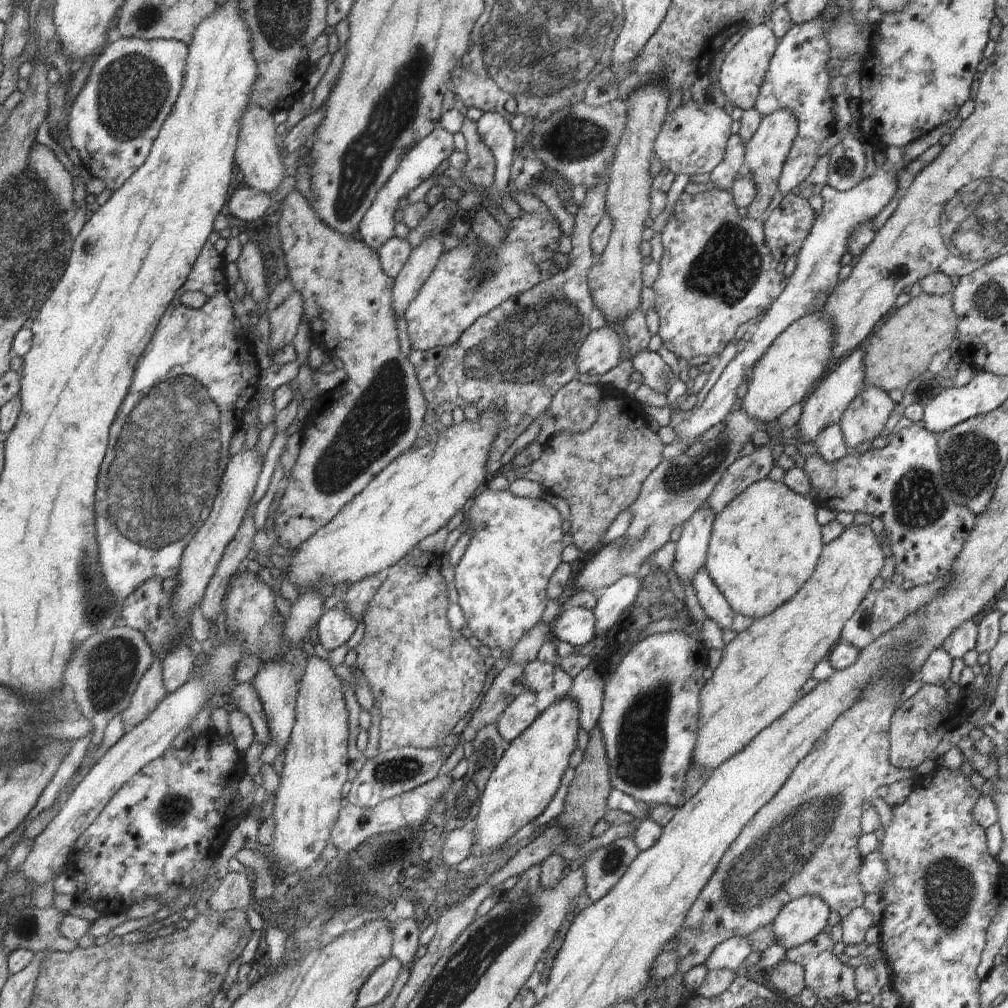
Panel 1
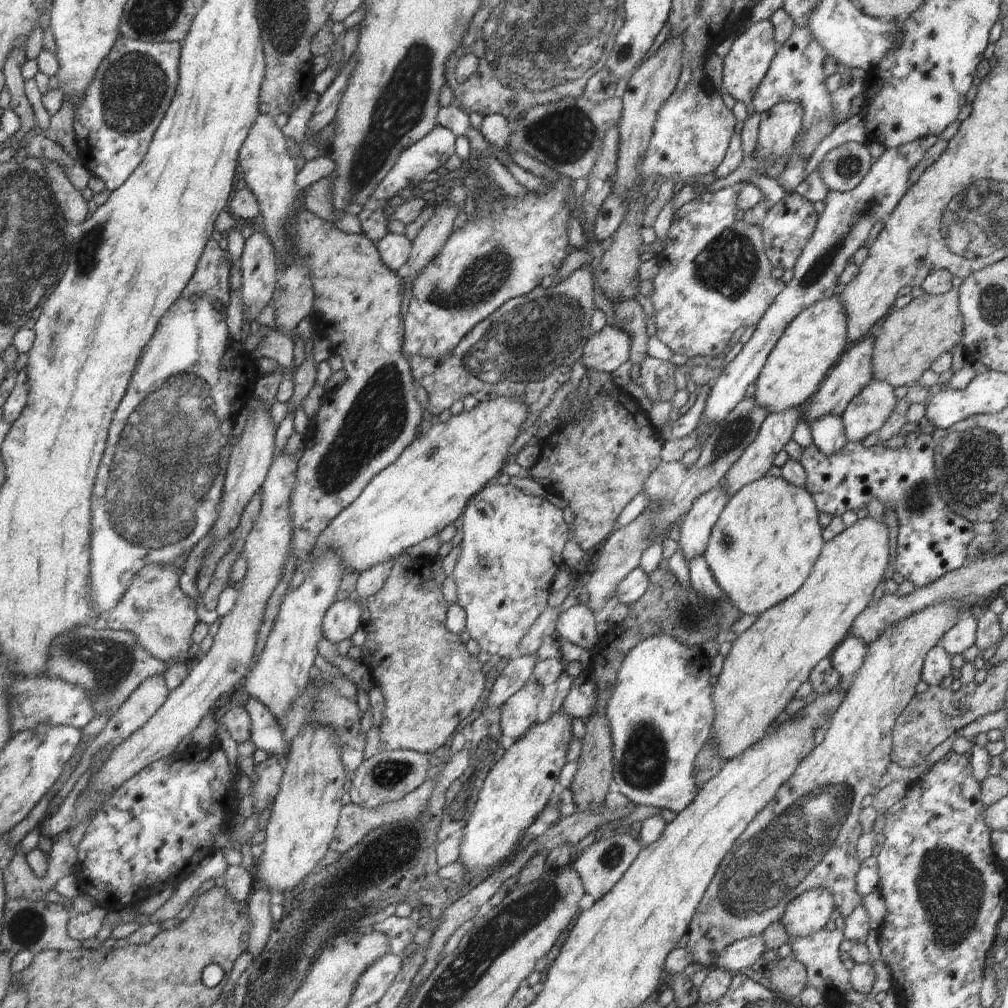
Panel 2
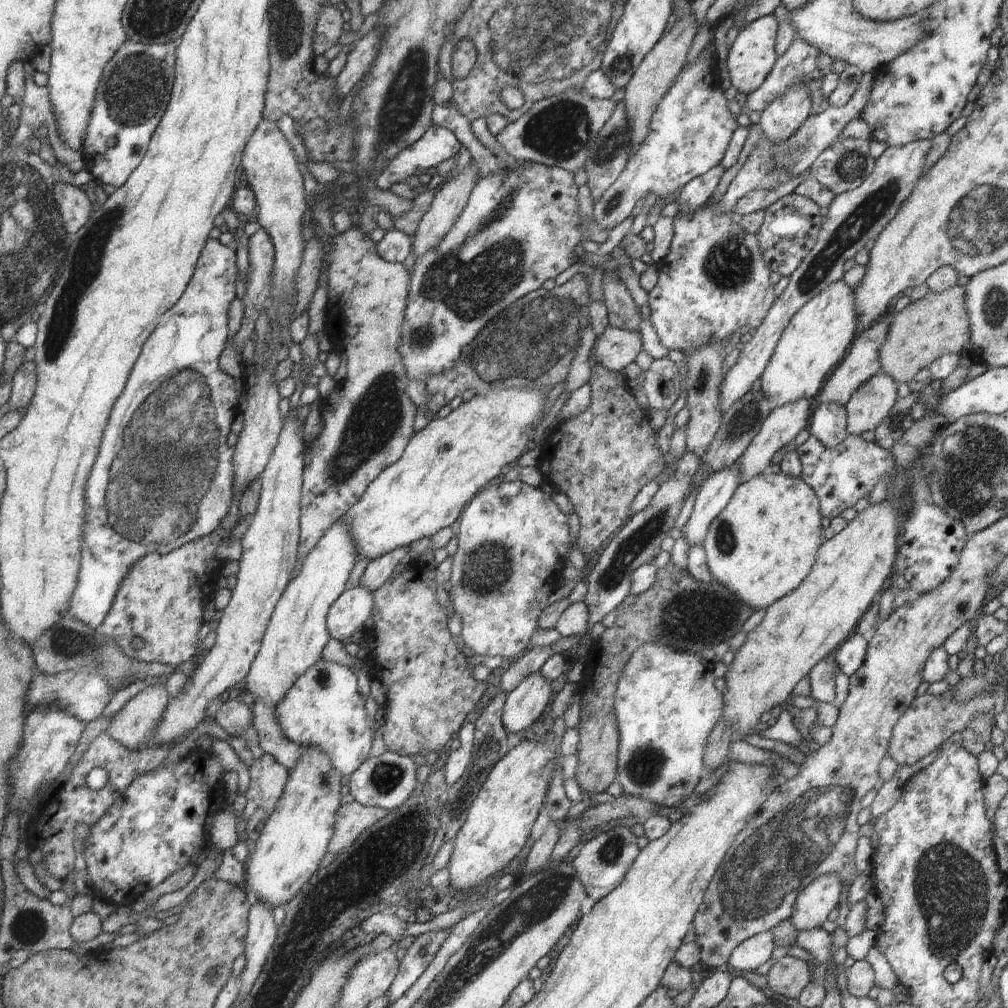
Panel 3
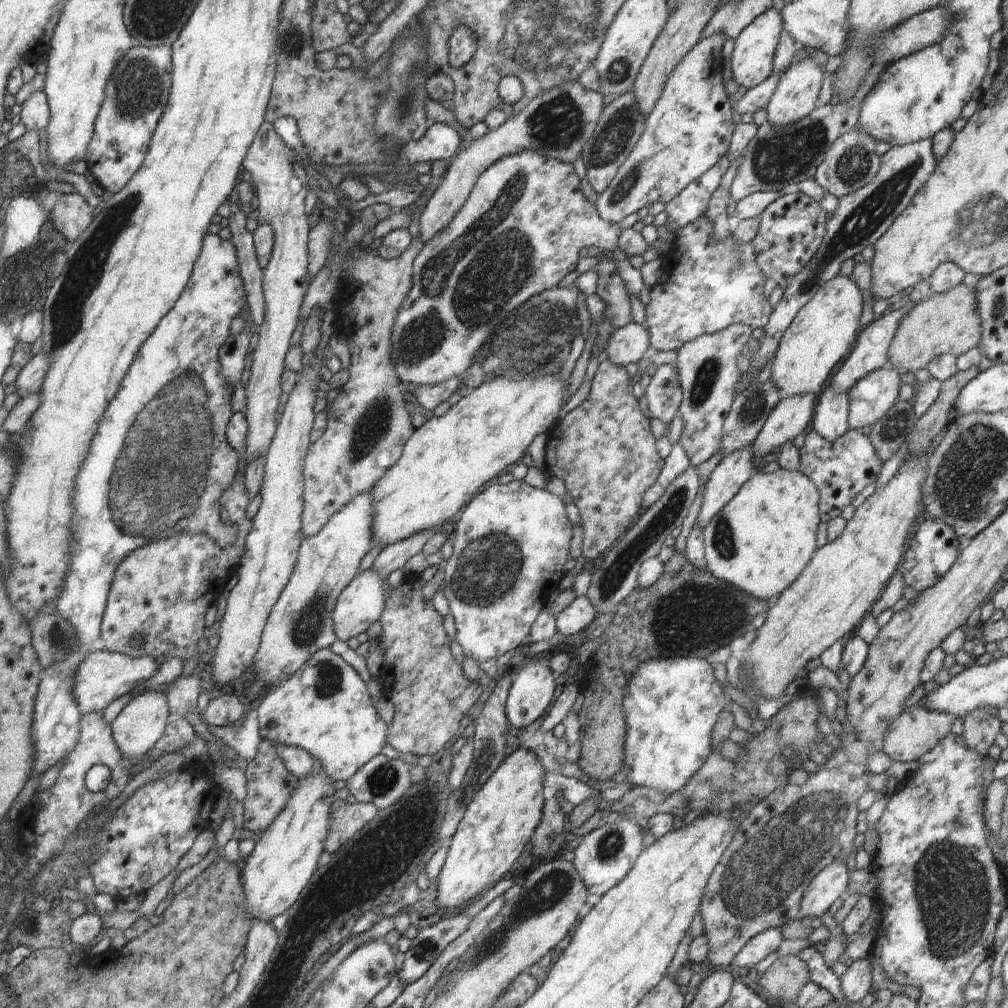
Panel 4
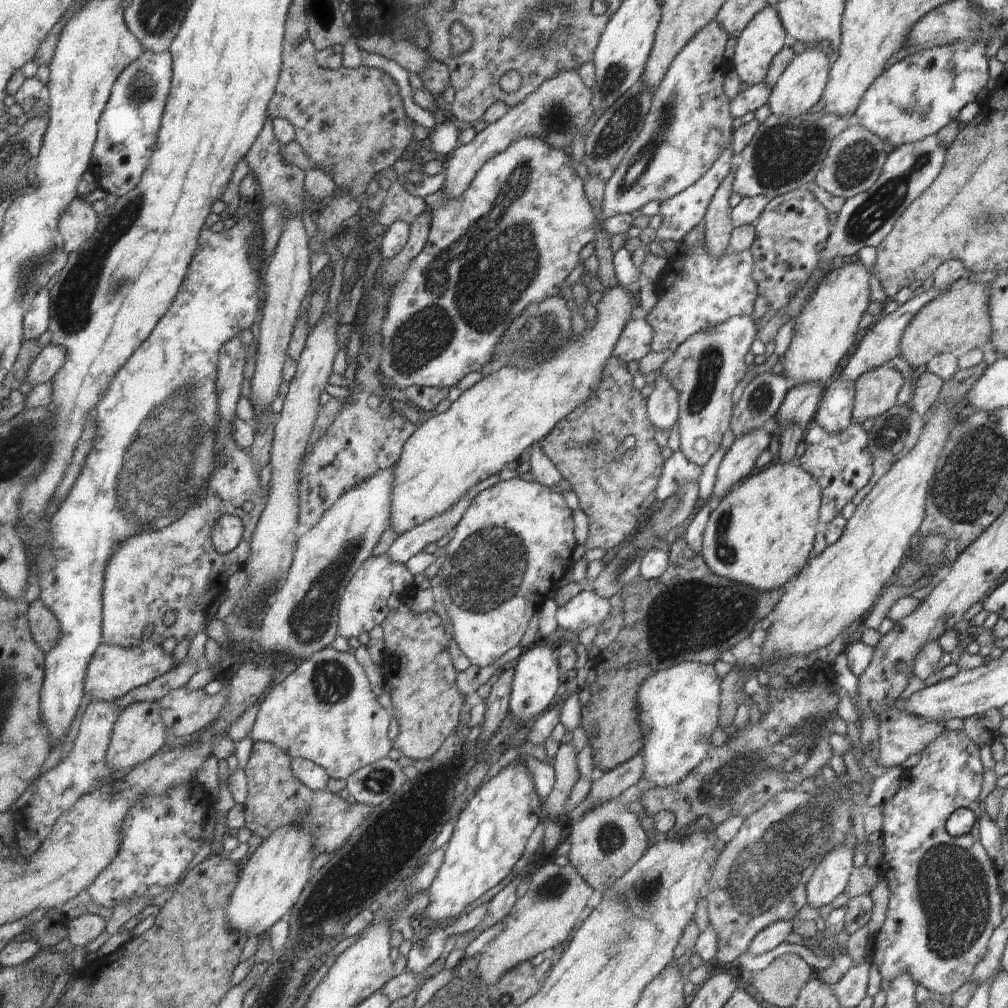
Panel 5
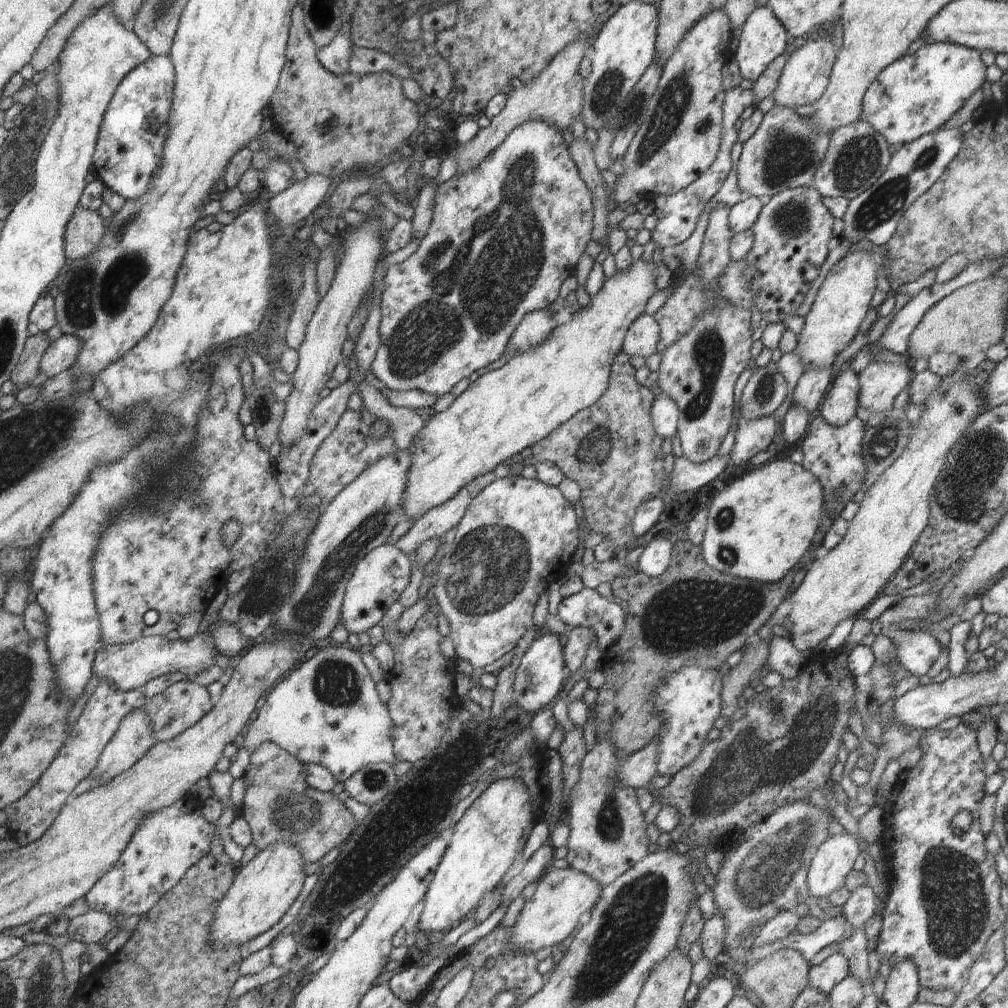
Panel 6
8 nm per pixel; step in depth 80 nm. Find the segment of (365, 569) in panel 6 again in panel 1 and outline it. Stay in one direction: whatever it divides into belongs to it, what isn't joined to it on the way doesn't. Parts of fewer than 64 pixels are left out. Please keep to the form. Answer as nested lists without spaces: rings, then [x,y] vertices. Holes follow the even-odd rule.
[[[337,606],[325,612],[316,626],[322,654],[346,644],[354,634],[358,621],[347,611]]]

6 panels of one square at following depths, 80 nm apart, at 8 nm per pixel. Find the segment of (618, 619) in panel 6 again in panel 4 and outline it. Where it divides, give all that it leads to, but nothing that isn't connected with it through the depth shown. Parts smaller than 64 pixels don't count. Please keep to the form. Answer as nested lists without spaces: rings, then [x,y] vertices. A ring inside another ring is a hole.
[[[576,597],[572,604],[557,614],[557,632],[564,634],[564,636],[577,634],[588,624],[591,624],[594,617],[595,610],[588,597]]]

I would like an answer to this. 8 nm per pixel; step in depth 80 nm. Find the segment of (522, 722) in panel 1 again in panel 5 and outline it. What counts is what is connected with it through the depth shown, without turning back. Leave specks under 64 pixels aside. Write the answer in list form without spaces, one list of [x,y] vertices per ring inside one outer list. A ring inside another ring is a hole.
[[[539,639],[529,648],[524,650],[523,654],[512,665],[514,666],[515,675],[509,696],[509,713],[514,719],[526,722],[540,716],[544,710],[554,702],[554,698],[556,698],[556,690],[560,688],[559,675],[561,670],[557,663],[555,650],[553,650],[548,643],[542,643]]]

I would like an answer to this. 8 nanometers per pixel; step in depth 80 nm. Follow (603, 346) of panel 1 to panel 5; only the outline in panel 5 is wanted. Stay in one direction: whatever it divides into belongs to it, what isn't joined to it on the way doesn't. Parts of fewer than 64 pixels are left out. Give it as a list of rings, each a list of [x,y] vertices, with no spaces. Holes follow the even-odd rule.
[[[630,318],[620,333],[617,345],[611,354],[624,362],[642,360],[652,351],[653,330],[650,324],[641,318]]]

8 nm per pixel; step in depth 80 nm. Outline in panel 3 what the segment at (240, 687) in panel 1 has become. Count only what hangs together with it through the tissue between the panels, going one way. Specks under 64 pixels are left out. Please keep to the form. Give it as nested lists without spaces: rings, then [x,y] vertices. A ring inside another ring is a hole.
[[[258,700],[250,710],[260,748],[290,770],[300,760],[302,745],[284,736],[272,706]]]

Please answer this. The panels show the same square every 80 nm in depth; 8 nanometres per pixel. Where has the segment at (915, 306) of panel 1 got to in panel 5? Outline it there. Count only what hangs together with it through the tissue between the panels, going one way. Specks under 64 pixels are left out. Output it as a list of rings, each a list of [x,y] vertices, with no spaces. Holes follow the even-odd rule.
[[[966,282],[959,289],[950,289],[944,294],[934,297],[912,317],[908,326],[904,329],[898,345],[898,355],[902,356],[916,370],[920,366],[924,366],[924,364],[927,365],[929,360],[942,353],[952,353],[952,356],[958,359],[962,354],[966,354],[974,348],[987,348],[992,332],[987,302],[987,284],[984,283]]]

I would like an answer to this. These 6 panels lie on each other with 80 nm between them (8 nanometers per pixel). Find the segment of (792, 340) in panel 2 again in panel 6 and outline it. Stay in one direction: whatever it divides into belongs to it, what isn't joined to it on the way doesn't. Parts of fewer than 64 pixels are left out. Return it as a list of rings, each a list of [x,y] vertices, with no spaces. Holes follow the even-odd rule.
[[[863,247],[849,251],[826,275],[818,289],[810,311],[804,317],[801,332],[797,334],[797,345],[793,352],[803,364],[803,372],[807,373],[815,367],[832,368],[838,354],[850,344],[859,333],[858,328],[870,308],[870,301],[876,288],[878,265],[881,264],[877,254],[870,254]]]

